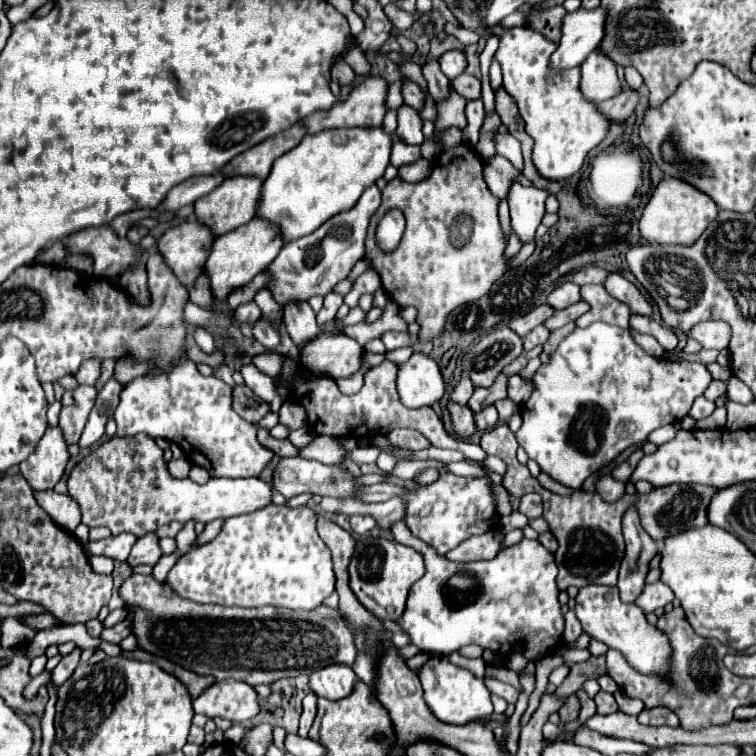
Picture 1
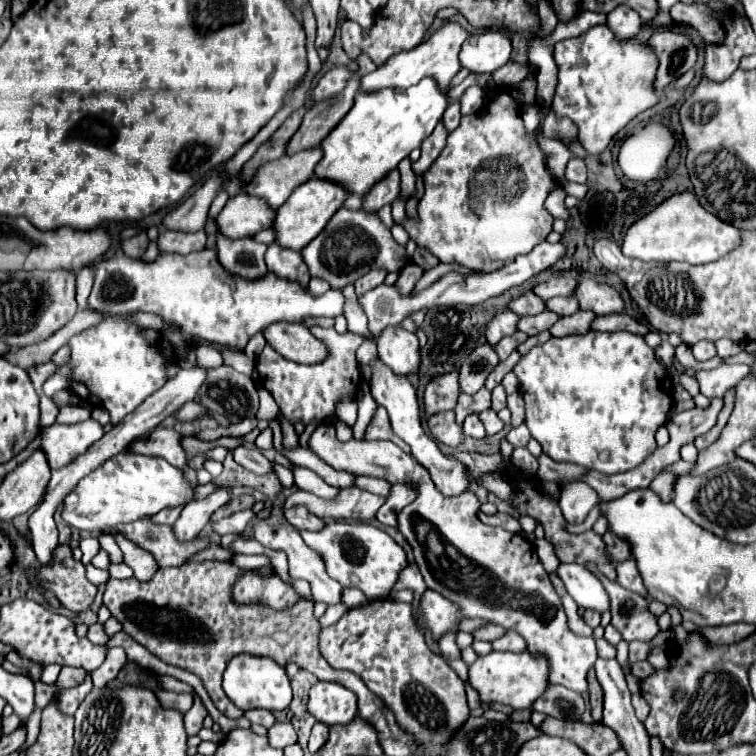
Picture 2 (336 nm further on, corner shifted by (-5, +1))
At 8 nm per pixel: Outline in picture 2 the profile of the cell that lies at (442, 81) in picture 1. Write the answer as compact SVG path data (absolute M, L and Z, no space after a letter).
M452 102L448 106L448 110L444 112L444 118L442 118L442 124L444 124L446 132L452 132L458 128L458 124L460 124L460 104L458 102Z

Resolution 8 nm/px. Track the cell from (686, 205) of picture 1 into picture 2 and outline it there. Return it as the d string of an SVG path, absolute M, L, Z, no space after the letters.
M684 192L668 198L656 210L634 222L624 236L622 254L638 258L644 262L688 262L688 264L706 264L714 262L740 244L740 230L732 224L726 224L706 212L694 194Z

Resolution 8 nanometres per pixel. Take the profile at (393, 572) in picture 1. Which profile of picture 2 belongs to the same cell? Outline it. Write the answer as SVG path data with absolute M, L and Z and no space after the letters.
M330 522L326 524L322 530L318 532L300 532L300 536L304 538L304 542L314 548L322 560L326 560L326 572L330 578L338 580L344 588L358 588L366 594L368 600L378 600L378 598L386 598L392 590L392 586L398 580L400 570L408 564L406 562L406 554L404 550L380 528L372 526L372 524L364 524L364 522Z

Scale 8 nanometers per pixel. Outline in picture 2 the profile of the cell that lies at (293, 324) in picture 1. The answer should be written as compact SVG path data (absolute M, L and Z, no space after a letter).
M270 244L266 252L268 270L280 278L296 280L300 284L308 284L310 274L306 262L302 260L302 252L290 252L290 248L278 248L278 244Z

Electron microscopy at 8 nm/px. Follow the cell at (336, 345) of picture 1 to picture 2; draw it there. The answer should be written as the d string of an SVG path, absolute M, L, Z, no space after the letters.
M270 324L262 330L266 344L280 356L298 364L316 364L326 358L326 346L316 340L304 324Z

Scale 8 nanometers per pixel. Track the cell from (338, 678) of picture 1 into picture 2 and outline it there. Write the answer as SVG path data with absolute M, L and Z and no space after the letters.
M316 682L310 688L308 712L326 726L350 724L358 714L356 696L340 684Z

